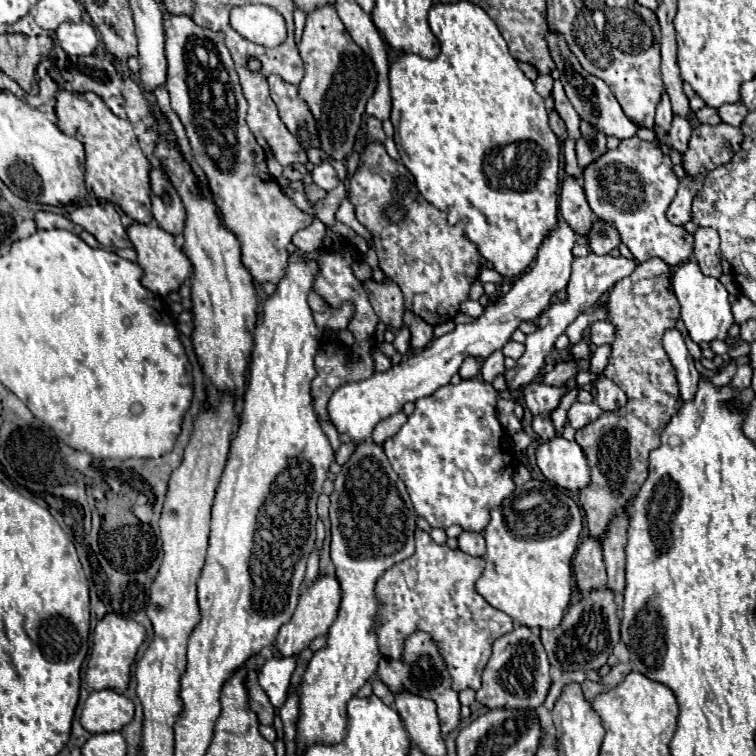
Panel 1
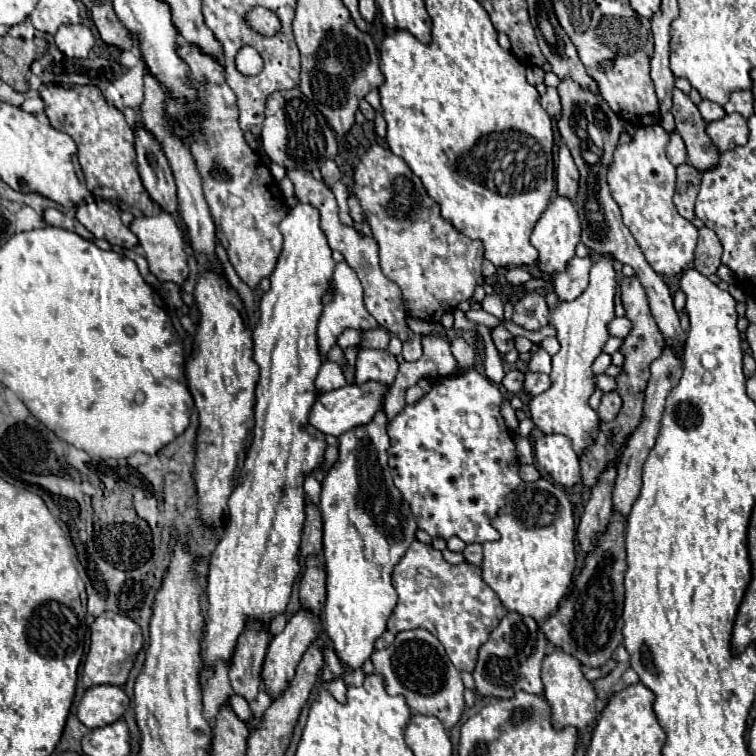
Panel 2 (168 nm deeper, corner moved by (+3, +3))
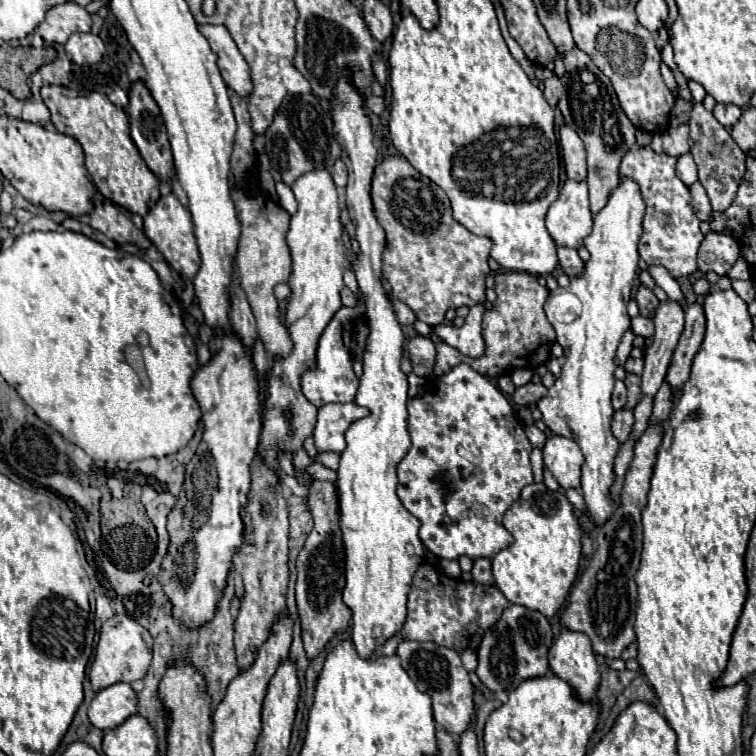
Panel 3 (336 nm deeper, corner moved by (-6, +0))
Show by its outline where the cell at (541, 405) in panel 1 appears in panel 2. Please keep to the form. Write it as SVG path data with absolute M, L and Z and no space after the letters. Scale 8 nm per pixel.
M509 370L507 374L505 374L505 378L503 378L503 388L507 390L507 392L511 392L511 394L519 394L521 390L523 390L523 380L525 380L525 374L523 372L519 372L519 370Z

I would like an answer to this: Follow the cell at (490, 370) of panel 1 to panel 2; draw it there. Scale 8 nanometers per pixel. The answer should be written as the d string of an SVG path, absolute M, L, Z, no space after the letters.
M499 326L499 328L493 330L493 340L495 340L495 346L497 346L497 350L499 350L501 354L507 354L509 350L515 348L513 336L511 336L503 326Z

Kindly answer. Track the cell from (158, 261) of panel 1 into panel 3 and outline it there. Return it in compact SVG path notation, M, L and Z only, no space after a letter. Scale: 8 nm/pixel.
M170 193L168 197L162 197L158 205L154 205L154 209L150 209L150 213L144 217L144 235L154 243L154 247L164 255L168 265L178 275L184 275L184 277L196 275L200 265L200 255L198 255L196 237L192 229L192 215L188 213L188 209L180 205L174 193Z

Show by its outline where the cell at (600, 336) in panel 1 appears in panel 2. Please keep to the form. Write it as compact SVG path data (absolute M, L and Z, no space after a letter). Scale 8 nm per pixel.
M615 318L611 324L609 324L609 334L611 336L617 336L617 338L625 338L627 334L631 332L631 322L629 318Z

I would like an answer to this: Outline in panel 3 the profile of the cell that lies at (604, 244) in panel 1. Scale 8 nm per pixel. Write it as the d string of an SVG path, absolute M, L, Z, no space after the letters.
M574 49L564 55L566 75L562 77L562 97L558 103L558 109L564 115L564 121L570 129L578 133L578 137L584 141L586 153L588 153L588 189L590 189L590 209L596 217L606 201L610 199L610 193L618 187L618 167L622 157L636 145L636 127L622 111L618 97L610 85L610 79L604 77L604 73L582 53L580 49Z

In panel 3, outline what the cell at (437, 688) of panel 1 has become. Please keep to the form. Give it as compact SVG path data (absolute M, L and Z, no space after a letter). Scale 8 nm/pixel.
M402 641L396 653L402 661L402 667L416 683L416 687L432 697L434 721L452 735L464 733L470 727L474 715L474 703L472 703L474 687L470 683L468 671L462 667L460 655L454 653L454 649L436 645L432 641Z

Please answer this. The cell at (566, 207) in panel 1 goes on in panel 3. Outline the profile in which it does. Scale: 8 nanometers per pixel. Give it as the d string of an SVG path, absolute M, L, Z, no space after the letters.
M564 125L560 129L560 145L562 145L562 159L568 179L586 181L586 153L582 139L570 127Z

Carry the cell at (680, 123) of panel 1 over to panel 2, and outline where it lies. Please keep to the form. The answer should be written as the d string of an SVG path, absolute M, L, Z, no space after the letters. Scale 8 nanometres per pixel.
M677 132L671 134L671 142L667 146L667 158L673 166L681 166L681 164L687 162L687 150L685 150L683 138Z

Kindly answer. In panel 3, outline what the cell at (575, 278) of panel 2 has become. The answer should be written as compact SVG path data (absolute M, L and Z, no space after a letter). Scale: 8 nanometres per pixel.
M558 249L558 261L570 279L584 275L584 261L578 257L576 249Z

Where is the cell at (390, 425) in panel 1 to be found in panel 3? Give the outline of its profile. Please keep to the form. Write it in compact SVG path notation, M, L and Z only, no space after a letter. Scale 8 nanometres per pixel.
M500 271L496 275L496 303L492 311L486 311L482 317L482 337L484 337L484 355L478 359L466 357L454 347L450 347L444 341L436 343L436 365L432 375L440 377L448 373L452 367L466 363L476 373L482 373L484 377L502 377L506 371L512 371L516 367L528 367L534 369L548 361L550 349L554 345L554 327L544 315L544 301L548 297L548 289L542 287L536 277L528 273L516 273L516 271Z

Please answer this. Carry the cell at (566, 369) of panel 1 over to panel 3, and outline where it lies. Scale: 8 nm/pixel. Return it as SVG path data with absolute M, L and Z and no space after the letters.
M526 383L514 391L512 399L518 405L530 405L530 403L538 403L542 397L546 397L546 393L548 389L542 383Z

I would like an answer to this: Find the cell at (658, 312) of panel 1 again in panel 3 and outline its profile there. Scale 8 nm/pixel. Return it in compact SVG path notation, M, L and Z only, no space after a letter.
M640 285L638 291L636 291L636 295L634 295L634 299L636 299L638 307L640 307L640 315L652 319L652 317L654 317L654 311L656 311L658 305L660 305L658 297L654 295L654 291L648 289L648 287L644 287L644 285Z

